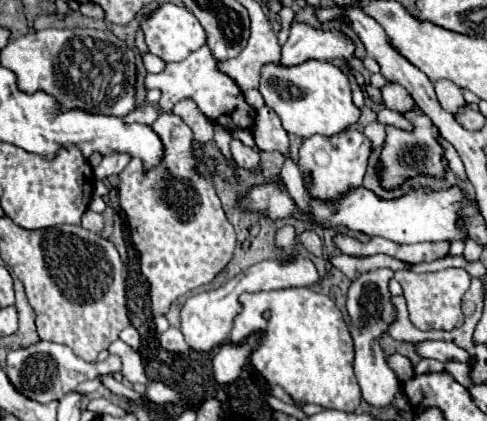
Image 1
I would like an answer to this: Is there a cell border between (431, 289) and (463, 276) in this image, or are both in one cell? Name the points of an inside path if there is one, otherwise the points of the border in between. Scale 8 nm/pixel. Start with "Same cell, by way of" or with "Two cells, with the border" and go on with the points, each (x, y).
Same cell, by way of (437, 287)

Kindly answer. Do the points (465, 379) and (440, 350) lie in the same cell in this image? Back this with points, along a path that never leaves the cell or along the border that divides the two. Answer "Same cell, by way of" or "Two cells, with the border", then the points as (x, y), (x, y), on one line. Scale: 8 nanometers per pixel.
Two cells, with the border (445, 364), (447, 364), (448, 362), (452, 362), (454, 364)

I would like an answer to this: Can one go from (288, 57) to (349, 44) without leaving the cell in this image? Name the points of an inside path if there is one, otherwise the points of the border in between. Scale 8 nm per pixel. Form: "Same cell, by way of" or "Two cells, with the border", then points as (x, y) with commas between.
Same cell, by way of (312, 41)

